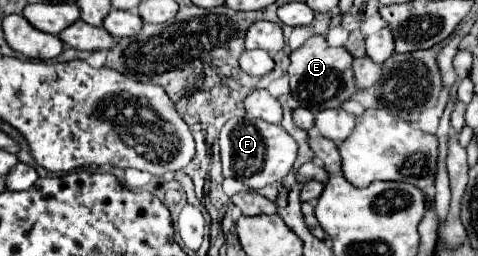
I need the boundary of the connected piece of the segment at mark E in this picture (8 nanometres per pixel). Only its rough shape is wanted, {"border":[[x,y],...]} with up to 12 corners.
{"border":[[321,35],[291,51],[291,95],[309,111],[355,95],[347,49]]}

